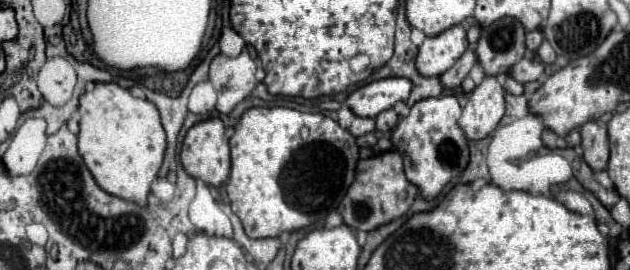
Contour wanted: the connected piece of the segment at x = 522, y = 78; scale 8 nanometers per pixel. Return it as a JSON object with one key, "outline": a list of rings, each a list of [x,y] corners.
{"outline":[[[522,58],[514,68],[512,68],[512,78],[518,80],[520,84],[526,84],[526,82],[532,82],[532,80],[540,80],[544,76],[544,64],[536,58],[532,60],[526,60]]]}

